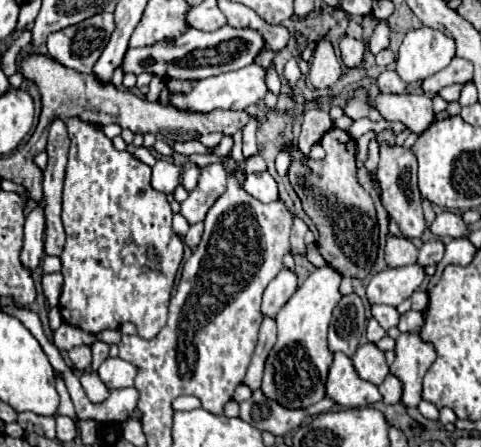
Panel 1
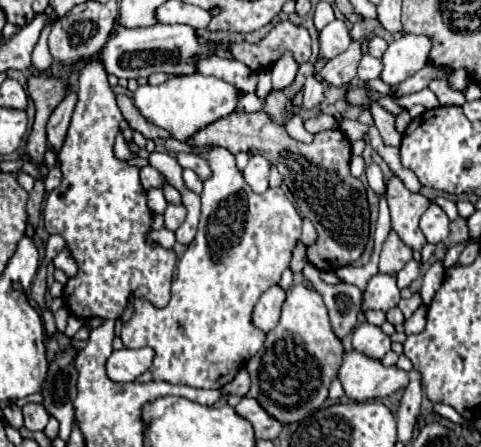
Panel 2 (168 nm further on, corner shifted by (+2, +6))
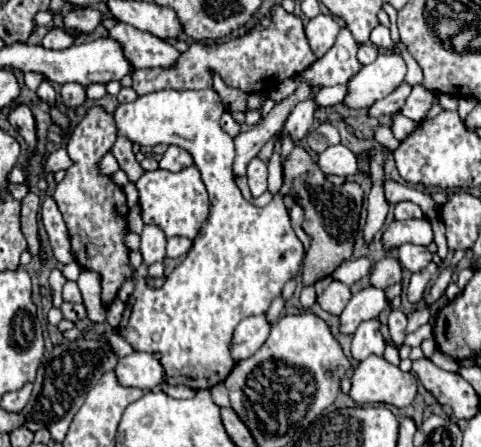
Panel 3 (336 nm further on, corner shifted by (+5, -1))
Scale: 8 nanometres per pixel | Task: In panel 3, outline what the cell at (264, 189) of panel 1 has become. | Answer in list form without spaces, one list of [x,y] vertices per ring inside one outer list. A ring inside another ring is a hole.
[[[252,159],[252,163],[248,163],[246,169],[246,177],[248,177],[248,185],[252,191],[252,197],[260,197],[266,191],[266,177],[268,177],[268,169],[266,163],[262,159]]]

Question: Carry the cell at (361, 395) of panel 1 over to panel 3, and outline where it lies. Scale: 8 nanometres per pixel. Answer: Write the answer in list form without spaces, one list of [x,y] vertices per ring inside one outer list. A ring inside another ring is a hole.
[[[368,357],[350,375],[350,397],[356,403],[388,403],[406,407],[416,397],[418,381],[412,373],[402,373],[384,357]]]

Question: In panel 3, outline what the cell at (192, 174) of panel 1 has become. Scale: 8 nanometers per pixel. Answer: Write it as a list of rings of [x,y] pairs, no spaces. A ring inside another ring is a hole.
[[[194,165],[178,173],[170,173],[164,169],[146,171],[136,181],[136,187],[140,191],[142,219],[146,225],[158,225],[166,233],[166,237],[180,235],[194,239],[198,235],[200,225],[208,217],[208,191]]]

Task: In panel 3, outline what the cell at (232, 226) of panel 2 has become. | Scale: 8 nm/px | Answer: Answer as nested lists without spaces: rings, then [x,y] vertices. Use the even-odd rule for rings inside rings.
[[[212,87],[200,89],[200,91],[164,89],[164,91],[142,95],[132,103],[118,105],[118,109],[114,111],[118,135],[124,135],[130,141],[140,143],[140,145],[154,147],[158,143],[164,143],[164,145],[176,145],[188,151],[210,195],[208,219],[202,223],[200,233],[196,235],[184,261],[172,271],[172,275],[166,277],[164,287],[160,291],[152,291],[145,281],[148,266],[143,263],[138,268],[136,289],[126,303],[126,311],[118,327],[118,333],[134,347],[134,351],[160,353],[160,365],[164,369],[164,381],[168,385],[186,385],[194,391],[212,389],[218,383],[226,381],[226,377],[236,365],[236,359],[230,353],[232,333],[236,325],[244,317],[266,313],[272,299],[282,293],[284,283],[290,277],[296,277],[304,259],[304,247],[290,225],[290,215],[284,207],[282,195],[278,195],[278,189],[282,183],[282,167],[278,163],[280,143],[276,143],[274,155],[270,157],[270,191],[274,193],[274,199],[266,207],[254,207],[254,213],[246,215],[246,199],[240,199],[240,189],[232,173],[234,139],[220,127],[222,113],[224,113],[224,105],[216,89]]]

